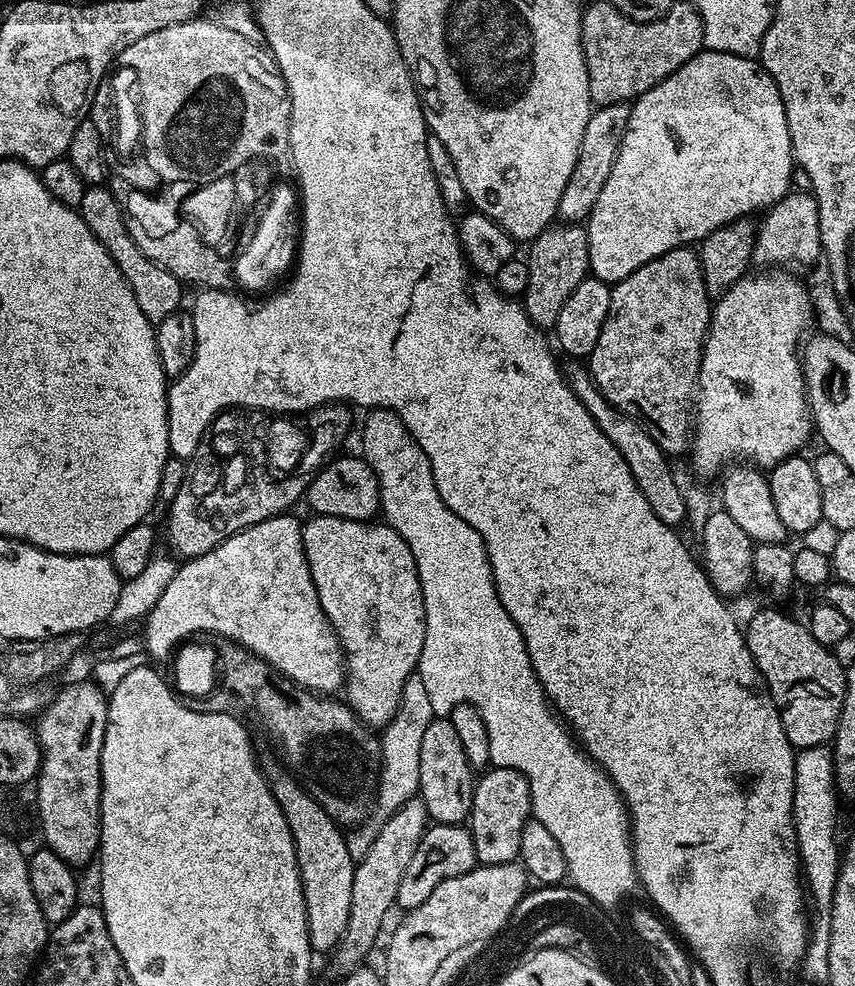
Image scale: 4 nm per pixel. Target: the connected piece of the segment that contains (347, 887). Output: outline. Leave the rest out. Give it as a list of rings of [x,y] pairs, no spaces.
[[[285,777],[273,779],[270,787],[286,818],[287,826],[290,827],[291,837],[294,838],[311,948],[318,954],[326,951],[329,953],[340,943],[349,922],[355,859],[348,850],[347,837],[339,825],[318,806],[298,780]]]

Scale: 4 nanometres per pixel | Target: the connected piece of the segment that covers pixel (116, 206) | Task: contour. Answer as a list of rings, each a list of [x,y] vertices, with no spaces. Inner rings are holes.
[[[108,186],[85,187],[78,209],[80,217],[84,219],[86,226],[90,226],[90,234],[94,234],[94,238],[98,238],[102,246],[106,246],[106,254],[114,258],[114,266],[122,270],[130,290],[134,290],[134,298],[142,309],[142,314],[146,314],[146,318],[153,322],[159,322],[162,318],[170,318],[170,314],[181,311],[180,299],[186,292],[185,285],[181,284],[178,278],[174,278],[170,270],[162,270],[162,266],[155,264],[151,255],[142,251],[138,242],[130,238],[130,230],[124,221],[126,213],[117,193],[113,192],[108,189]]]

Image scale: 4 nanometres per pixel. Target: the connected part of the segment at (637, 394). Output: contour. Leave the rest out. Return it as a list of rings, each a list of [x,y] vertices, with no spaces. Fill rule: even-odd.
[[[695,247],[675,248],[650,262],[646,266],[638,266],[634,274],[622,278],[616,284],[611,285],[612,297],[610,298],[610,310],[606,314],[606,322],[602,322],[602,334],[598,334],[598,342],[594,342],[594,350],[586,358],[586,367],[592,380],[602,390],[602,394],[617,412],[625,412],[627,416],[633,417],[643,422],[654,442],[664,452],[665,456],[675,458],[689,451],[690,441],[694,435],[694,393],[698,388],[700,379],[700,356],[704,352],[704,341],[708,335],[710,327],[710,297],[703,280],[703,270],[700,265],[700,254]]]

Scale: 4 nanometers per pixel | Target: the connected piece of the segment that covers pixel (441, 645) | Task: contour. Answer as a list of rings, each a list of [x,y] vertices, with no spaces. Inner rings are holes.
[[[373,408],[365,416],[368,417],[360,432],[359,451],[380,483],[383,523],[406,538],[406,546],[410,546],[410,554],[414,554],[414,566],[418,566],[422,602],[426,610],[426,638],[422,642],[418,673],[426,686],[434,716],[451,717],[459,704],[474,706],[474,710],[482,714],[486,734],[490,734],[490,761],[497,768],[518,770],[527,778],[532,816],[558,814],[562,824],[568,824],[568,832],[578,834],[578,870],[628,868],[630,864],[636,864],[624,798],[608,773],[578,747],[568,725],[554,714],[548,695],[538,682],[538,674],[534,674],[526,642],[518,626],[514,626],[514,618],[506,614],[506,606],[502,606],[498,598],[483,538],[474,526],[470,526],[470,522],[458,518],[458,514],[442,502],[442,494],[438,494],[438,486],[434,482],[430,458],[410,435],[400,415],[388,408]]]

